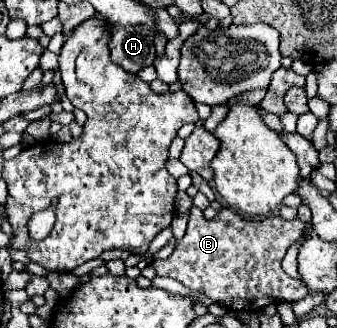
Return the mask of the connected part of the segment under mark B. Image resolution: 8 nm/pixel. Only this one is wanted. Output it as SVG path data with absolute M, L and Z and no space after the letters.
M190 208L188 230L180 246L170 258L154 260L152 266L158 276L174 278L232 312L258 312L268 304L296 302L306 296L304 282L286 276L280 266L286 250L300 240L304 232L306 224L300 218L244 218L230 208L222 208L214 220L206 220L202 218L202 210Z

